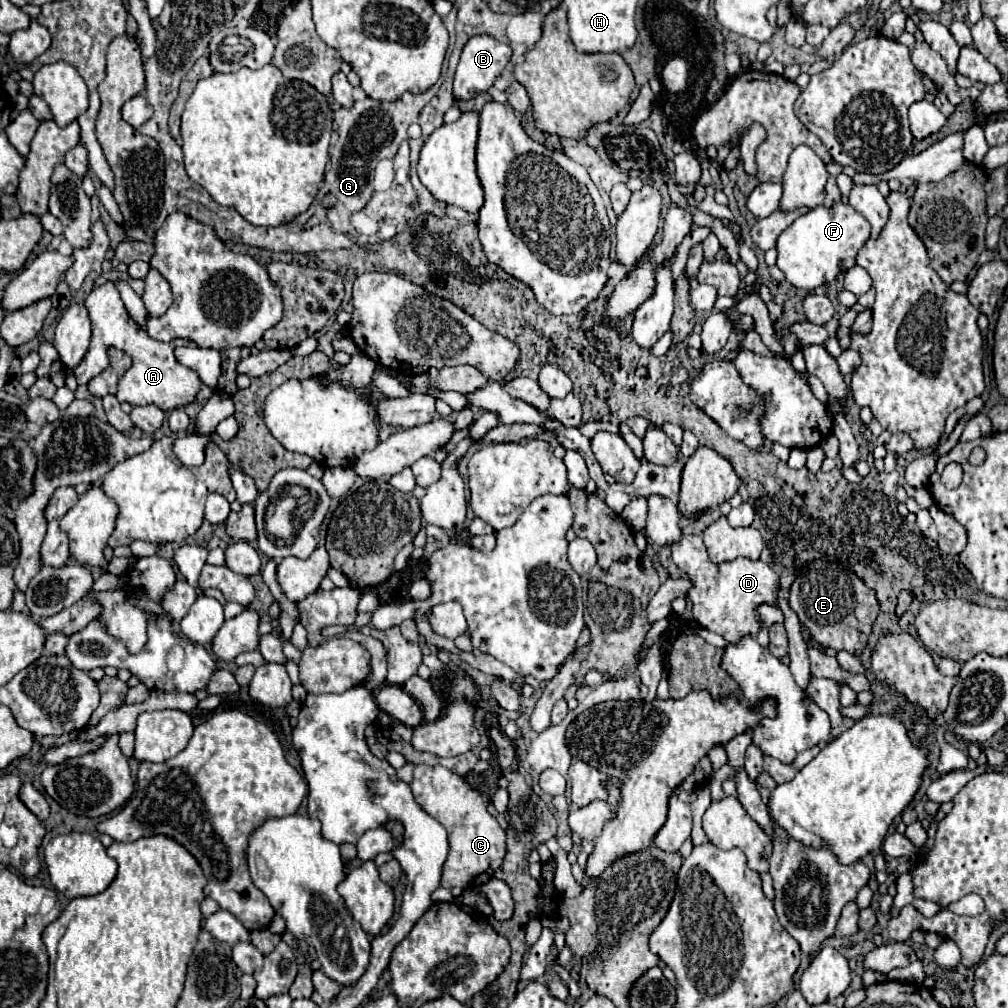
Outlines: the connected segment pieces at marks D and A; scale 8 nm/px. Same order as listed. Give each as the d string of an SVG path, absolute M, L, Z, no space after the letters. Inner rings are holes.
M686 533L680 537L678 543L672 543L670 549L672 549L672 561L694 583L690 591L690 601L692 601L694 619L700 623L700 627L722 635L726 641L742 637L744 633L752 637L760 633L762 623L756 611L762 603L776 605L780 591L780 577L766 563L738 557L732 563L714 565L708 559L702 537L686 535Z
M108 281L102 287L96 287L90 295L90 321L92 321L92 341L88 347L88 353L84 359L72 367L70 371L76 375L78 385L86 385L90 379L100 375L108 367L108 349L116 347L120 351L126 351L132 357L132 367L124 373L120 379L120 388L116 397L120 397L120 403L126 401L132 407L136 405L156 405L162 411L170 411L176 407L186 407L196 401L196 395L202 387L200 377L196 371L180 365L174 357L176 341L162 343L152 339L146 331L142 331L132 317L128 317L124 303L120 301L120 295L116 293L116 287L112 281Z

